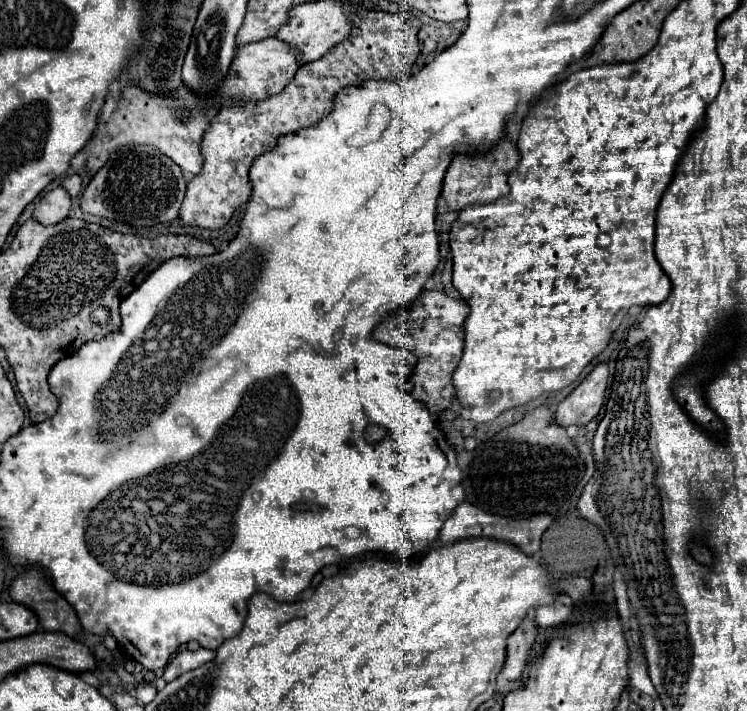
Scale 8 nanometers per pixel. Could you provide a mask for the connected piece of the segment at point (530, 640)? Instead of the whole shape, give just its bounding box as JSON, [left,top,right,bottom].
[502,617,538,681]

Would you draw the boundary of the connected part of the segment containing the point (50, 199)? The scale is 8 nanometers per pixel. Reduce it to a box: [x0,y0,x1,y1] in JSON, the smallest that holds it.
[34,187,70,225]

